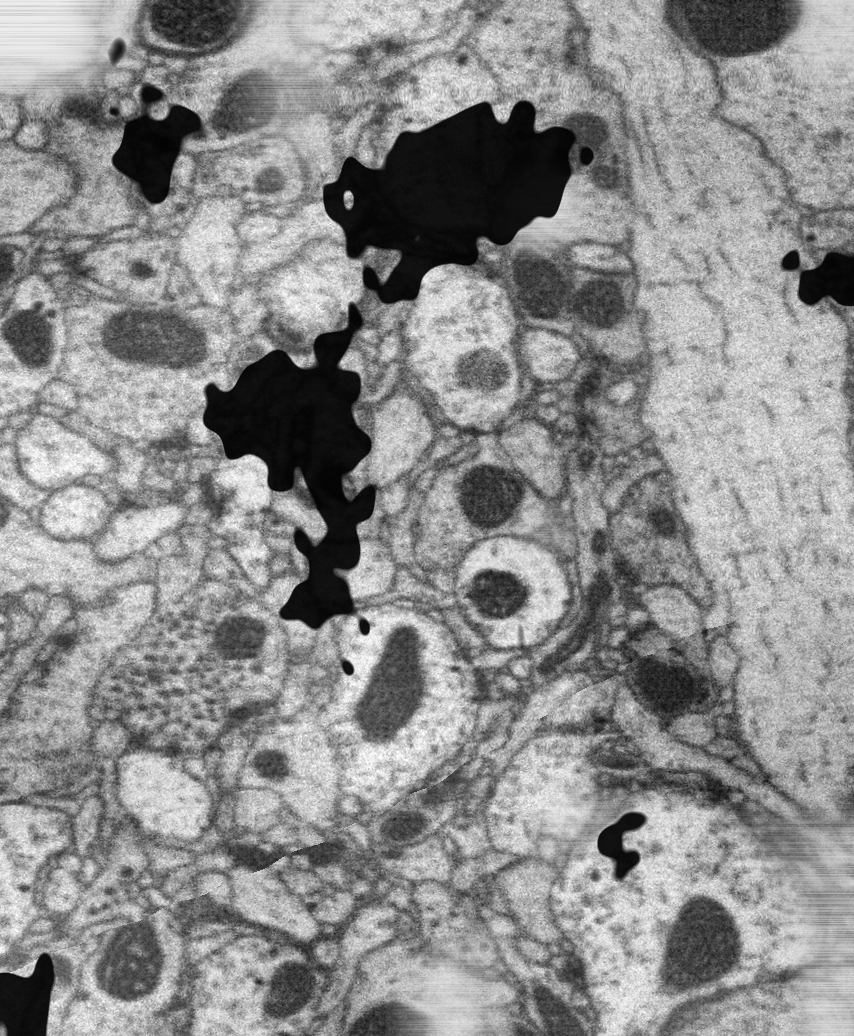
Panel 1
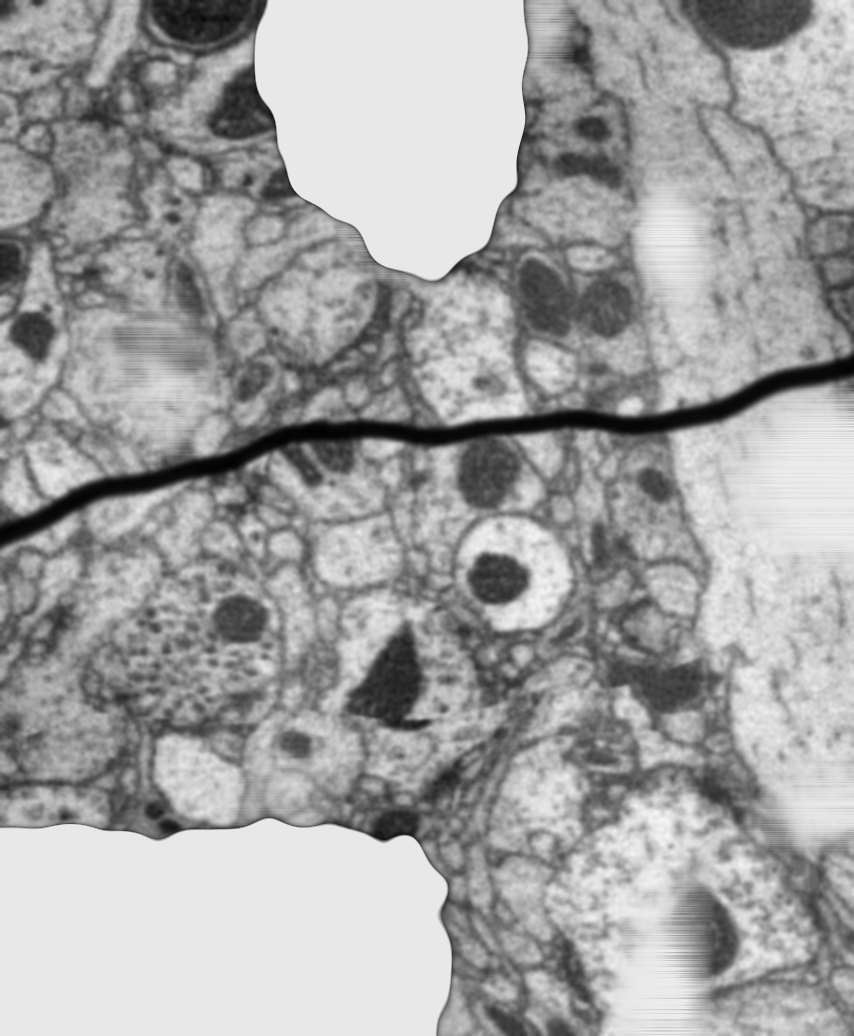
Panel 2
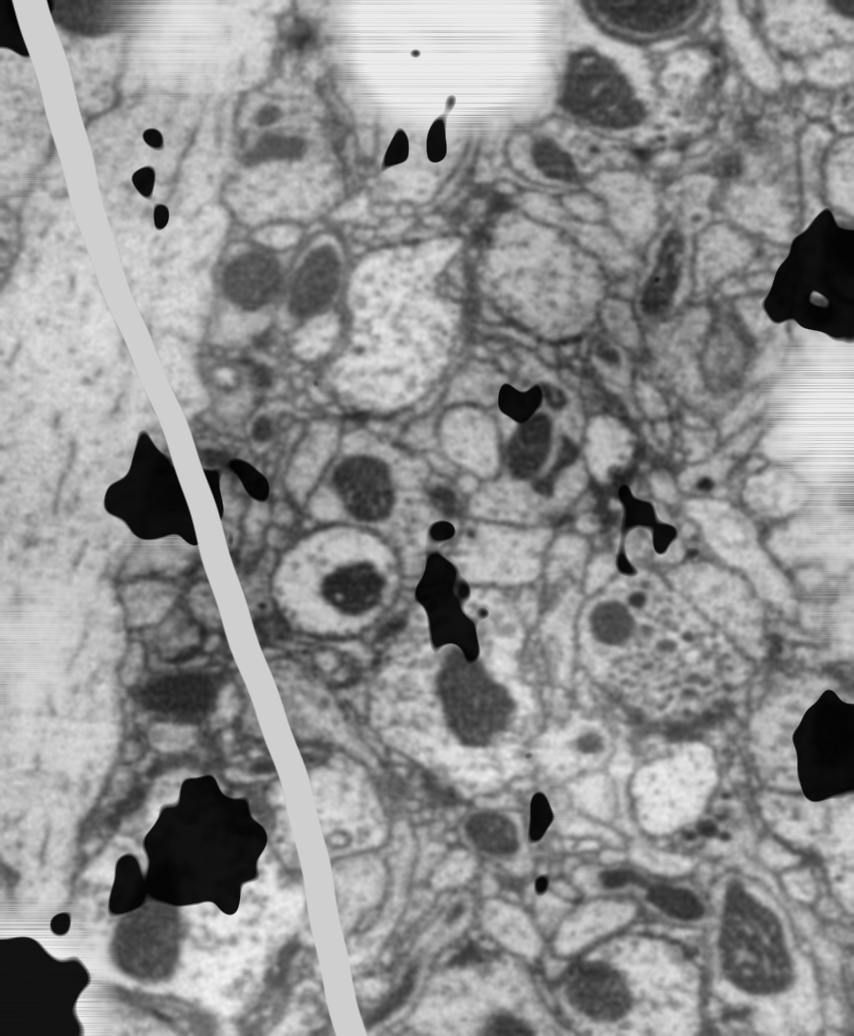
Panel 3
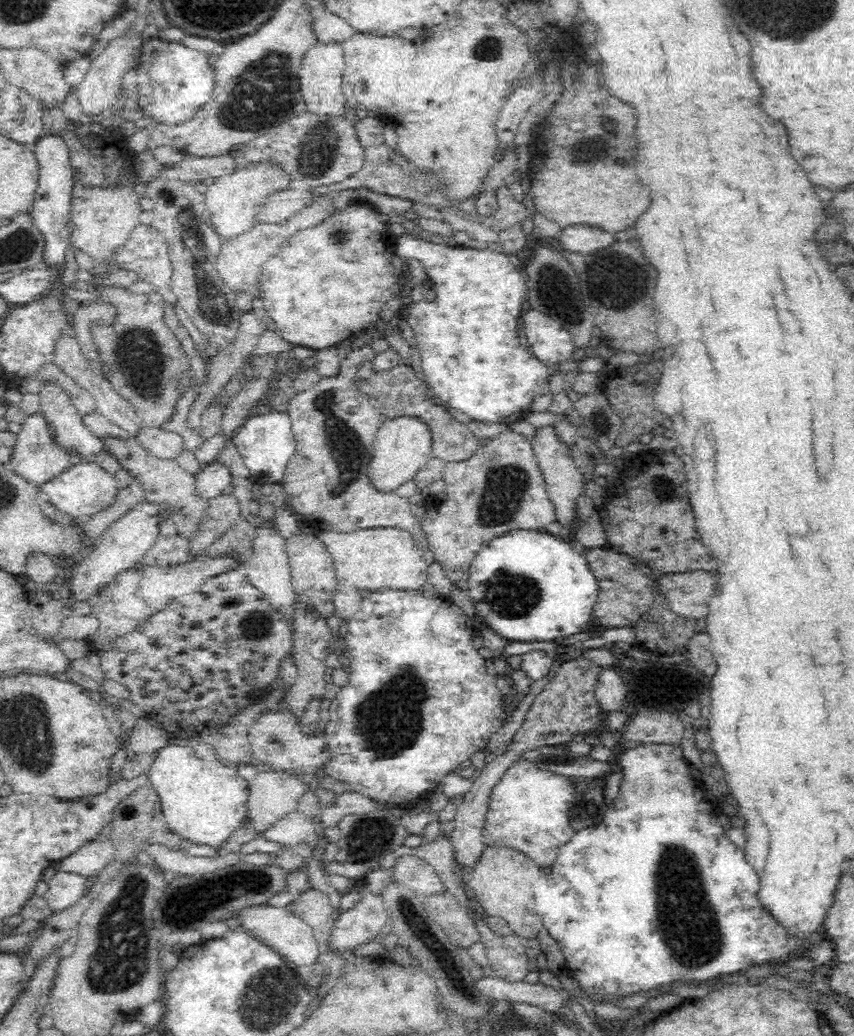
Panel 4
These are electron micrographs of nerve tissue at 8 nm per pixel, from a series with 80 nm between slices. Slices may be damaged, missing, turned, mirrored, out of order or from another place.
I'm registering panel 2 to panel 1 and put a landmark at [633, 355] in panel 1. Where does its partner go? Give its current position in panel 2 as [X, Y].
[640, 370]

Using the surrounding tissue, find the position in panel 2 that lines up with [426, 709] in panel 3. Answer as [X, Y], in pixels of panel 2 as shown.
[427, 709]

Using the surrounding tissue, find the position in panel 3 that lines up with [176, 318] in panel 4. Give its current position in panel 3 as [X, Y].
[691, 314]

